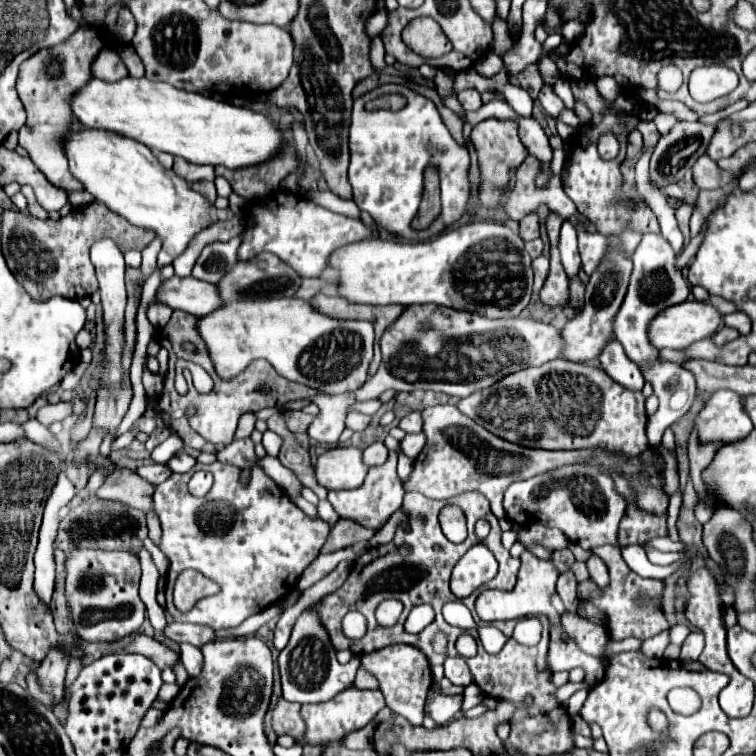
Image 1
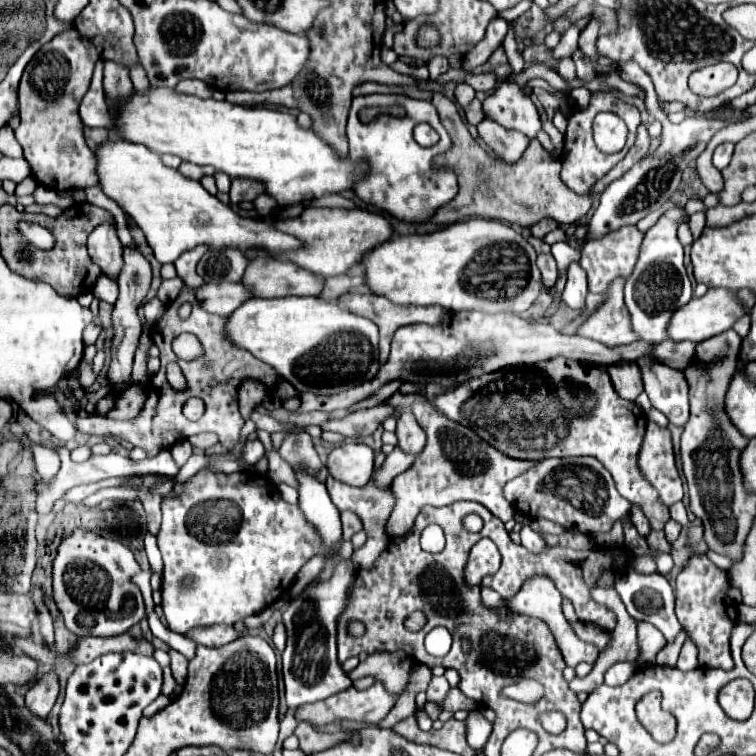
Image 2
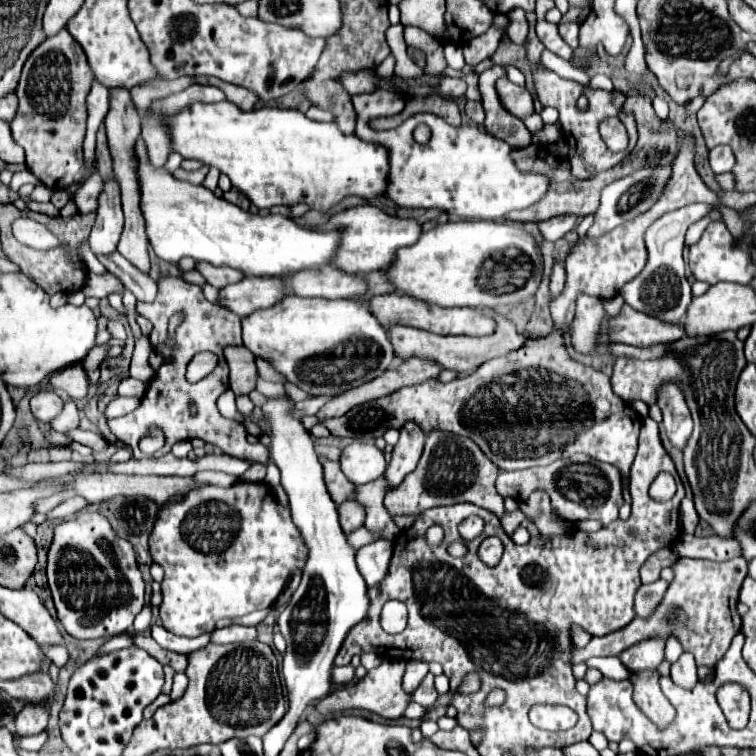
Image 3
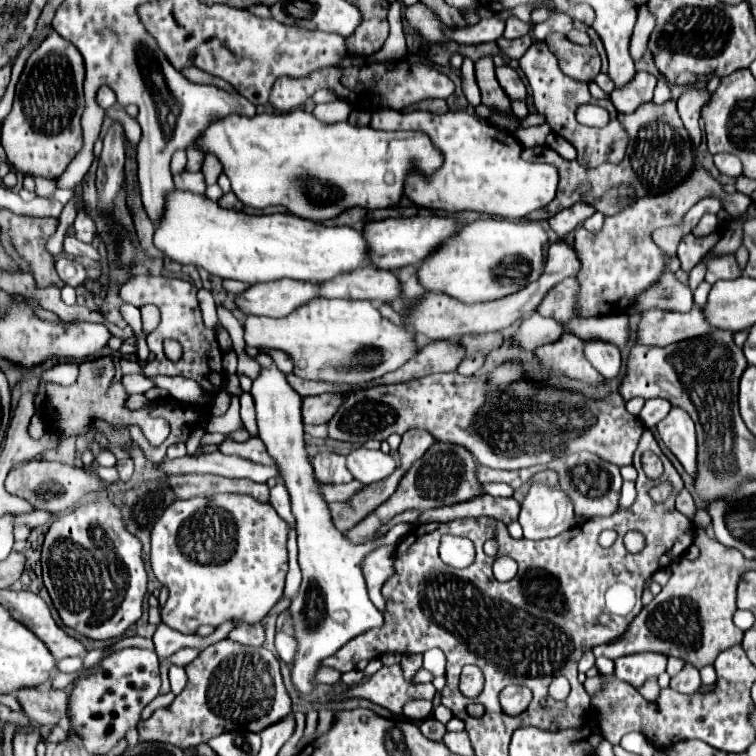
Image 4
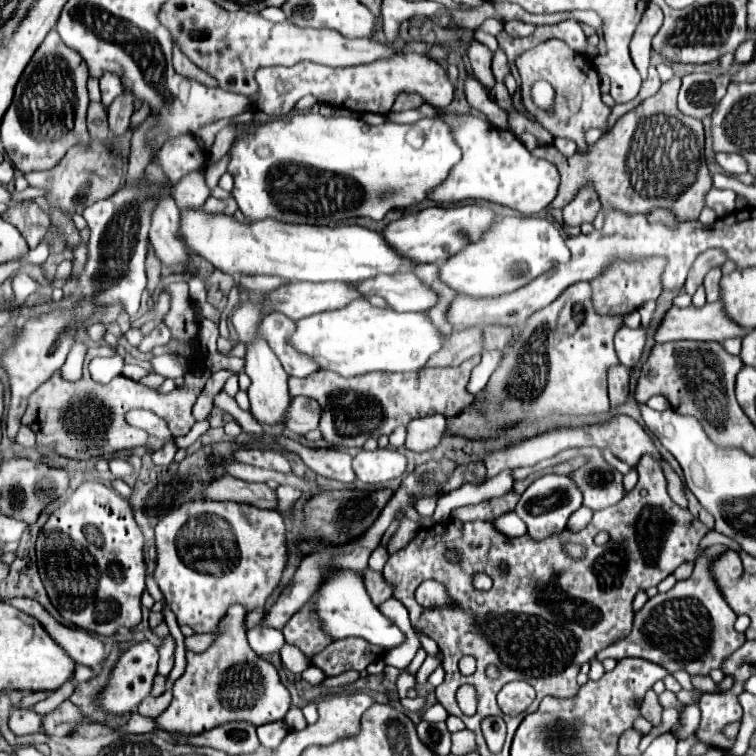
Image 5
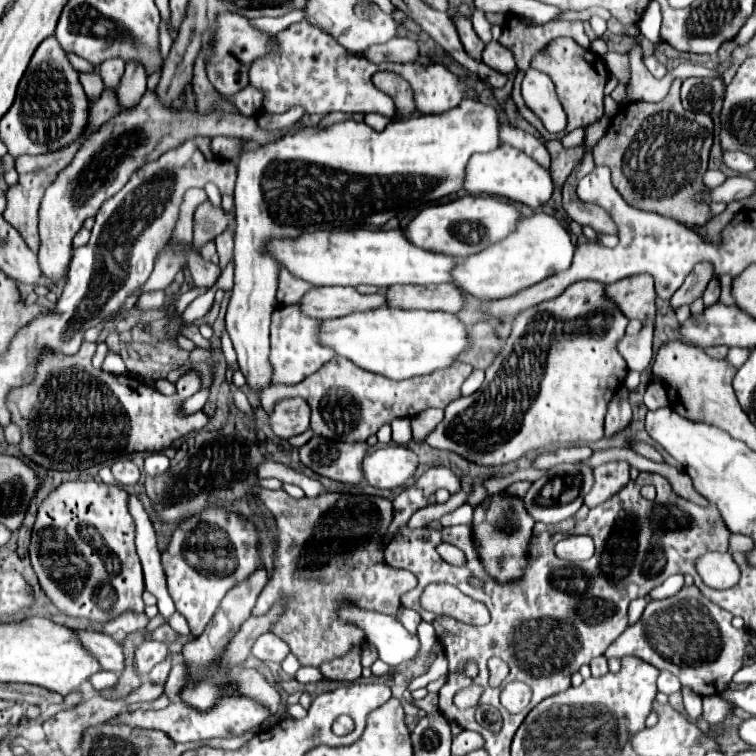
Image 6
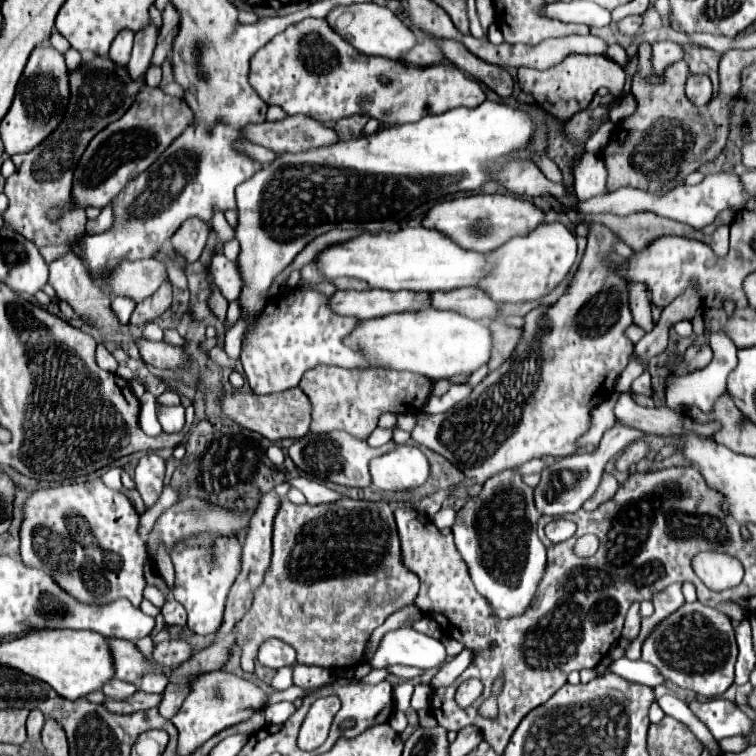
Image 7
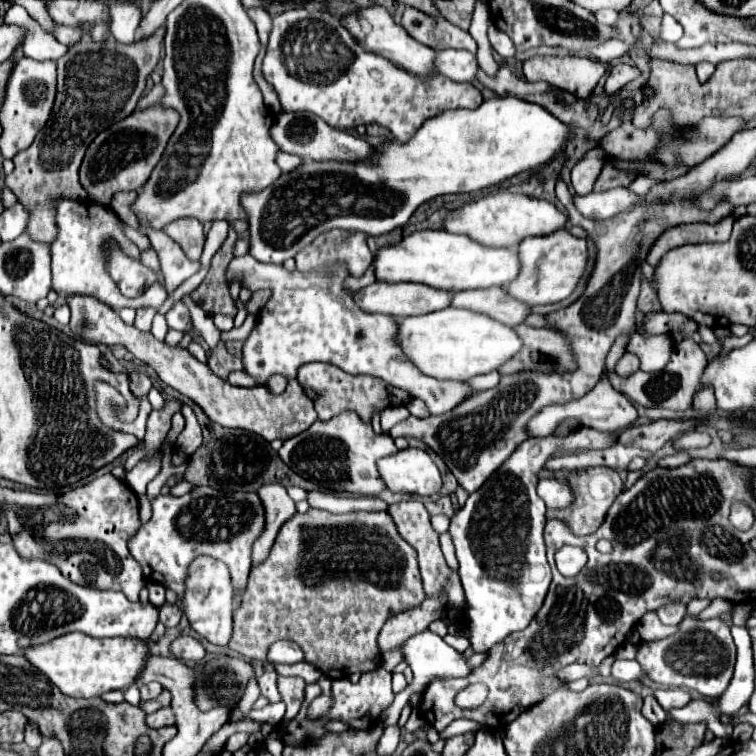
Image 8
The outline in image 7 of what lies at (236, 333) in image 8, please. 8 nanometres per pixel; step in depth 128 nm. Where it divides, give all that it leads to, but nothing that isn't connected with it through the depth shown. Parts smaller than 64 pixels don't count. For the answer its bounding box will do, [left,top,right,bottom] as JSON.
[209,345,236,369]

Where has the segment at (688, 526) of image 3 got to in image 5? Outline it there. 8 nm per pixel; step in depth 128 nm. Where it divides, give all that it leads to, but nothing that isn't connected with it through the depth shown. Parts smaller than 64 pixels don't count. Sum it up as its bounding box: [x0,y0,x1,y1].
[660,454,686,508]

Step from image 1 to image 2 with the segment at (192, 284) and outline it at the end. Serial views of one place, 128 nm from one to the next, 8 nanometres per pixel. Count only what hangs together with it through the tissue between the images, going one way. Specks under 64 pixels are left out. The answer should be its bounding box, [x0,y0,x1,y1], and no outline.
[196,282,254,316]

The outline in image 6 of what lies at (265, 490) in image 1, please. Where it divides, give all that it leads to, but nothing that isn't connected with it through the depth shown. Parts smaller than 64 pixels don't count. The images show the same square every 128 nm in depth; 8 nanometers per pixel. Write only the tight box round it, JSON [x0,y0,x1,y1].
[162,510,262,636]

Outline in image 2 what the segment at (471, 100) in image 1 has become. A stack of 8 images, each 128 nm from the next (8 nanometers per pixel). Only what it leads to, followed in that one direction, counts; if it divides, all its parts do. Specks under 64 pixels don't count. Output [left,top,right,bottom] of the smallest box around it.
[454,84,474,106]

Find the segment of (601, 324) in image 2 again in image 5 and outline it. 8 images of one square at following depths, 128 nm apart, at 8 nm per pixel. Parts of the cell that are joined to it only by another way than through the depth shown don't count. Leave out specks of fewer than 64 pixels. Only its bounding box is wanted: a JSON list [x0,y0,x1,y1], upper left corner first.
[656,302,748,342]

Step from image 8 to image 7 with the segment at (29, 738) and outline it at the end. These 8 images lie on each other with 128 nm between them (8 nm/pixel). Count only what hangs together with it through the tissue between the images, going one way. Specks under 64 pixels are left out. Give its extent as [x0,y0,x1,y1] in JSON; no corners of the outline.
[26,710,44,738]

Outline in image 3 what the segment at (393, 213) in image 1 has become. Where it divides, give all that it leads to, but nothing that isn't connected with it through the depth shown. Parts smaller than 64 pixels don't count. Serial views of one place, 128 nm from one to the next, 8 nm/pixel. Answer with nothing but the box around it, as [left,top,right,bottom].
[352,90,550,220]

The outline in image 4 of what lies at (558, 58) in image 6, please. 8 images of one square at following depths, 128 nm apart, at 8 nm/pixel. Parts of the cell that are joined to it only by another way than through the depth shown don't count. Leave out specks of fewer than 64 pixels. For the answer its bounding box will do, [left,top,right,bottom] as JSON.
[518,42,626,168]

